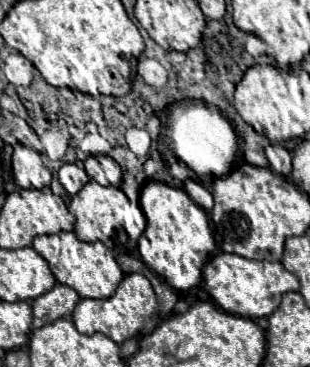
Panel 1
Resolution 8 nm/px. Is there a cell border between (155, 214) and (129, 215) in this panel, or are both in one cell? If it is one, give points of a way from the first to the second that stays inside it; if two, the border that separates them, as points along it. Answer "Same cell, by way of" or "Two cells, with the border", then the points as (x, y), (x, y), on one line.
Two cells, with the border (138, 205), (146, 216), (146, 229), (144, 229), (142, 236), (139, 238), (138, 251), (142, 261), (150, 269)

